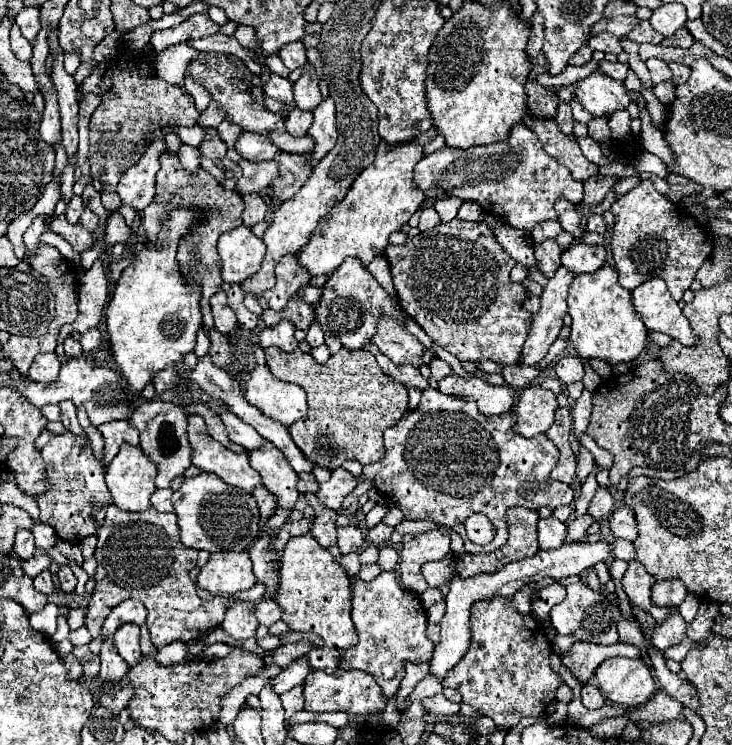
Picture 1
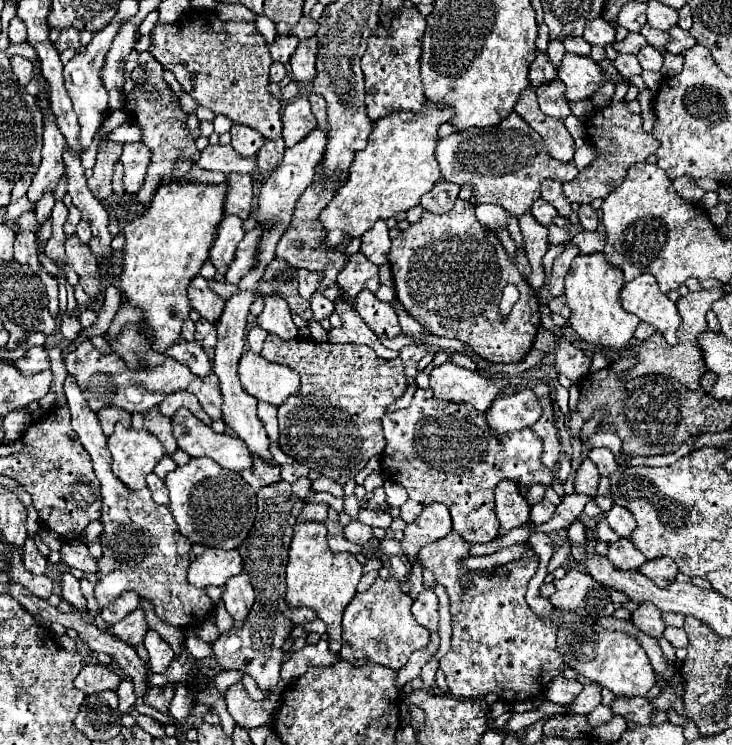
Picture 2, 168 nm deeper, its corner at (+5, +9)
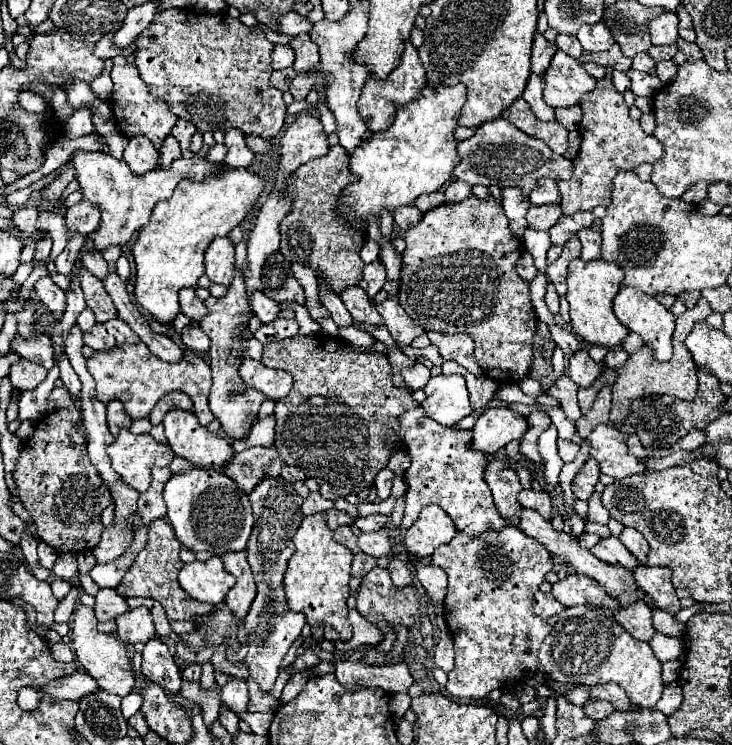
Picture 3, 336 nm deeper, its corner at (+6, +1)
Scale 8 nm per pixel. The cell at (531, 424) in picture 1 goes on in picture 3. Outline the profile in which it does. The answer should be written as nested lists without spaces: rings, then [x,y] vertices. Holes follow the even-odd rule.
[[[487,409],[483,411],[473,427],[471,449],[493,455],[503,449],[509,441],[521,439],[527,431],[527,419],[511,409]]]

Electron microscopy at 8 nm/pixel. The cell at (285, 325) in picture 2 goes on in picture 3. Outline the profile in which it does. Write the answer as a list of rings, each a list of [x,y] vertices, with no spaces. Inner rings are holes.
[[[253,291],[251,293],[251,309],[255,313],[255,317],[259,317],[263,323],[271,323],[273,319],[277,319],[279,307],[273,299],[265,297],[261,291]]]

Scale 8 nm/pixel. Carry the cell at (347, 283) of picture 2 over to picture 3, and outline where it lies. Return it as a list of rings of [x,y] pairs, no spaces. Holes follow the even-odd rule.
[[[373,261],[369,265],[365,265],[365,273],[363,273],[363,279],[367,281],[369,289],[367,289],[367,295],[373,299],[385,285],[387,281],[387,271],[385,267],[379,263],[379,261]]]

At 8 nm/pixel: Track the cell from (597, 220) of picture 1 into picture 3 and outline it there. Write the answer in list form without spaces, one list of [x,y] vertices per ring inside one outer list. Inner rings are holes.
[[[583,211],[583,213],[575,213],[575,215],[563,215],[553,229],[549,230],[551,243],[553,245],[563,245],[573,233],[591,227],[593,223],[593,213],[591,211]]]

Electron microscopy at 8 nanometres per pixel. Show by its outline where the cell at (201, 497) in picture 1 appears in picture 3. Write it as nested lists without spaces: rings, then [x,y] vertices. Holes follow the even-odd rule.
[[[195,467],[191,471],[177,473],[167,481],[163,497],[175,537],[191,551],[213,551],[215,555],[223,555],[227,551],[241,551],[247,547],[253,527],[251,503],[247,495],[221,471]]]

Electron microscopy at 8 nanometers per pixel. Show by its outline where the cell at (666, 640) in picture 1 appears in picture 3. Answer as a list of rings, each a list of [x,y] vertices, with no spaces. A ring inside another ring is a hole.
[[[635,601],[627,607],[621,607],[613,613],[615,621],[625,627],[625,631],[629,631],[635,639],[643,639],[649,641],[655,633],[655,629],[651,627],[651,609],[647,603],[643,601]]]

